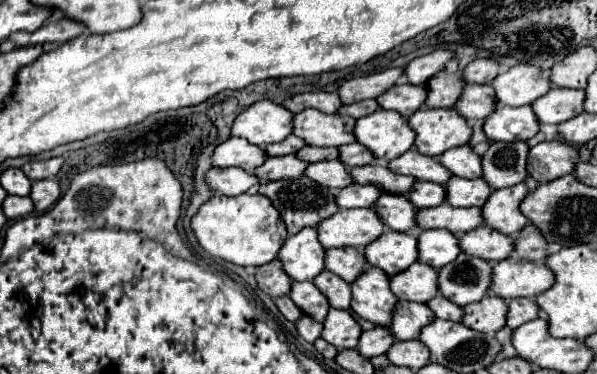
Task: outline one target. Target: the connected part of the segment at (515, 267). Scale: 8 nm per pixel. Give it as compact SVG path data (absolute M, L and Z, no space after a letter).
M507 258L493 266L491 292L495 292L505 300L519 296L533 298L549 290L553 282L555 282L555 274L545 264Z

